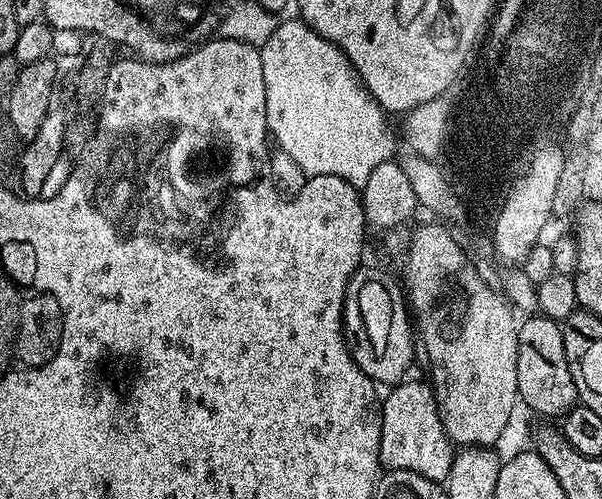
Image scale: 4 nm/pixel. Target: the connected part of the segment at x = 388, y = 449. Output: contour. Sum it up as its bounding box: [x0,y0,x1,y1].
[379,380,456,483]

